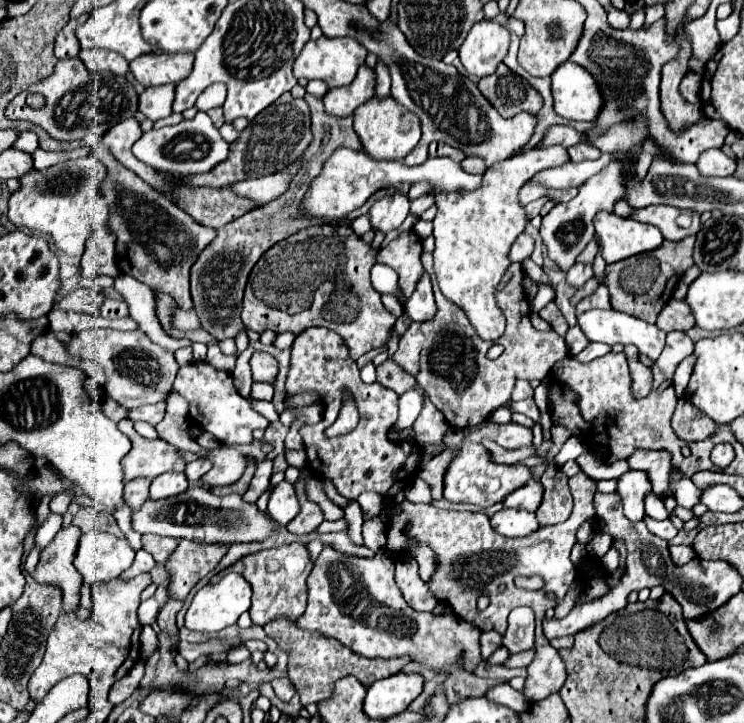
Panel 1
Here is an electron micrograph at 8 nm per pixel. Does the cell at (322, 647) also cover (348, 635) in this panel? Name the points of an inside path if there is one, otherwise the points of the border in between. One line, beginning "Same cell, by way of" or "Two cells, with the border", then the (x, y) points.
Two cells, with the border (296, 622), (301, 629), (319, 632), (322, 636), (339, 640), (343, 645), (346, 645), (351, 651), (358, 653), (360, 656), (370, 659), (398, 658)

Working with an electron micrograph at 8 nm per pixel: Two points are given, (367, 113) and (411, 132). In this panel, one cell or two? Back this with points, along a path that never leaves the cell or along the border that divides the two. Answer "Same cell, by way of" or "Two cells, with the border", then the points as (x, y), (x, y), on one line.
Same cell, by way of (383, 131), (410, 137)

